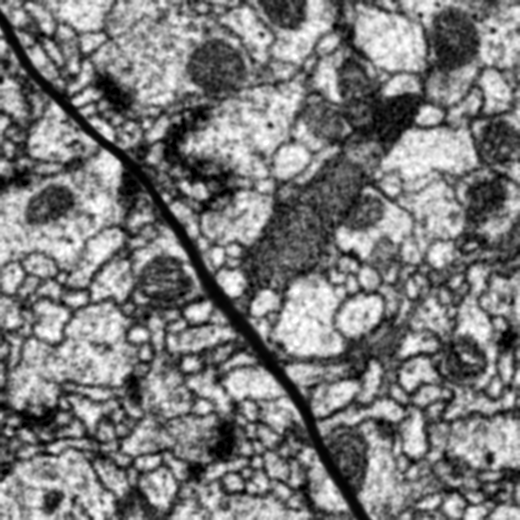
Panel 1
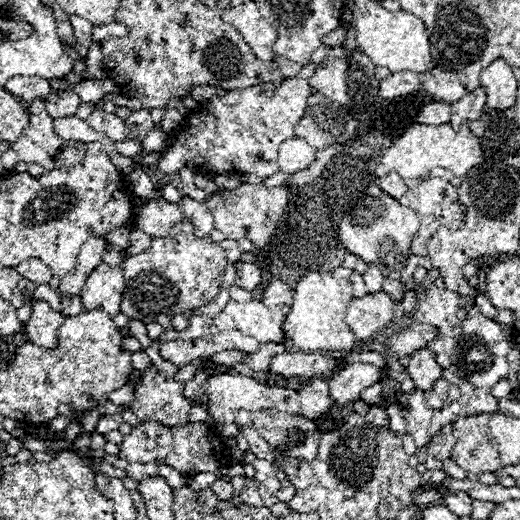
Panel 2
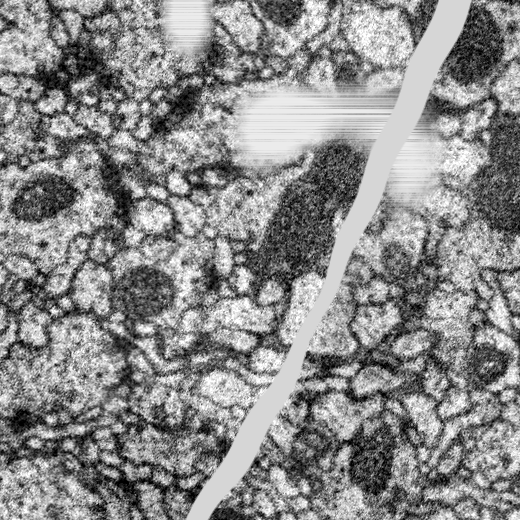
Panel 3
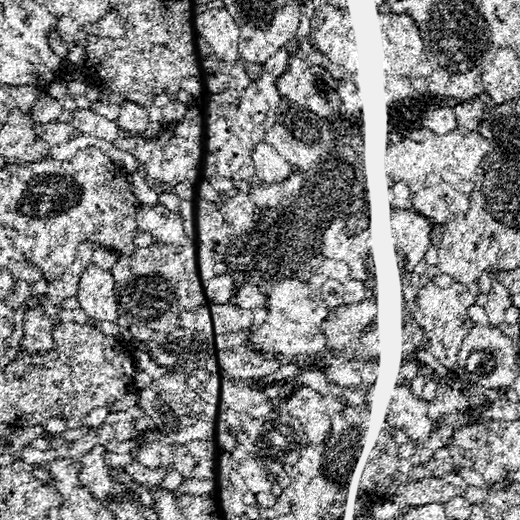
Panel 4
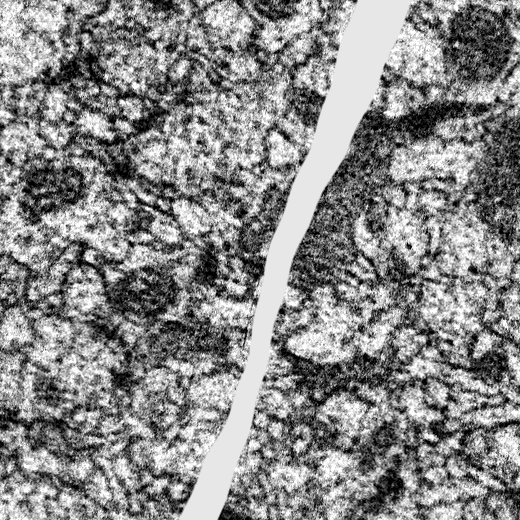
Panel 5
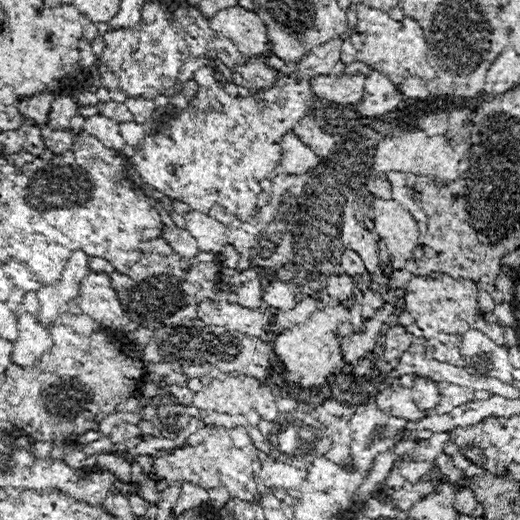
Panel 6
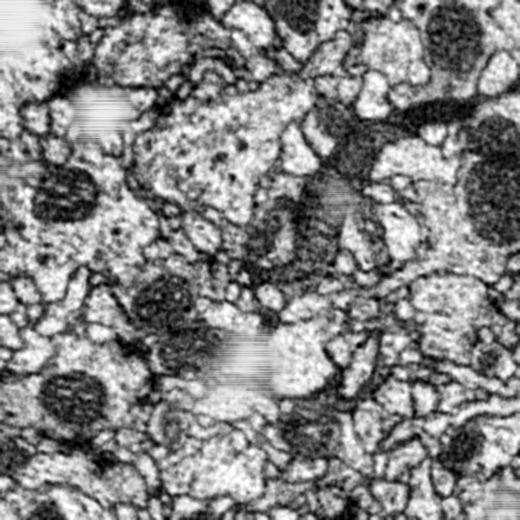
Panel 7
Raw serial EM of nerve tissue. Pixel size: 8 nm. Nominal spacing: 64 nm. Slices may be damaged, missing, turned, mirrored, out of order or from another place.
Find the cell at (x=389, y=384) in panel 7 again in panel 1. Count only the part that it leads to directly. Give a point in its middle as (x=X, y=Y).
(x=415, y=440)

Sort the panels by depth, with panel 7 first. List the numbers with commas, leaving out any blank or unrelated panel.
7, 6, 5, 4, 3, 2, 1

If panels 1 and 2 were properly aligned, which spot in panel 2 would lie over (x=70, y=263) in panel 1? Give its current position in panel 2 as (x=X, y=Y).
(x=65, y=267)

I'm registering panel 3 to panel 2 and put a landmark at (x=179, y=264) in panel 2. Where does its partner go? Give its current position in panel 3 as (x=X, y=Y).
(x=170, y=259)

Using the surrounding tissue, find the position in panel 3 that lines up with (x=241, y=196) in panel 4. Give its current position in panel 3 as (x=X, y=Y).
(x=255, y=185)

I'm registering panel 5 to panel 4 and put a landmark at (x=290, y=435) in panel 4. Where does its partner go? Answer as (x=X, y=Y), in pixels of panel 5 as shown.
(x=316, y=435)

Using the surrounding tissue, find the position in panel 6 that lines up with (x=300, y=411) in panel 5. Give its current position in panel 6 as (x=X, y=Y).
(x=289, y=413)

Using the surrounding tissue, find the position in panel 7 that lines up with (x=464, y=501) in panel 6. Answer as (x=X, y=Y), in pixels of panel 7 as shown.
(x=451, y=504)

